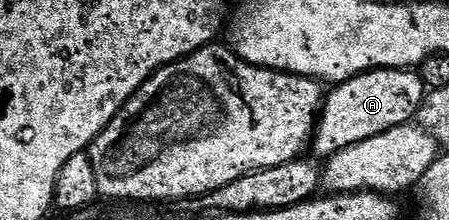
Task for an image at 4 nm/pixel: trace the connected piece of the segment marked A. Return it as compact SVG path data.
M375 68L331 87L312 136L313 155L329 158L356 142L376 138L376 134L411 123L417 117L427 91L426 83L417 71L401 68Z

